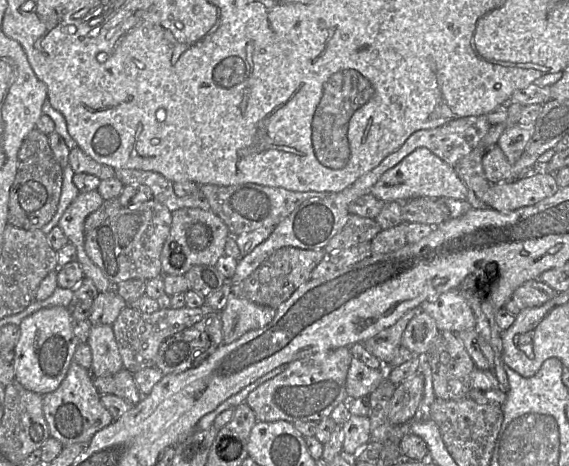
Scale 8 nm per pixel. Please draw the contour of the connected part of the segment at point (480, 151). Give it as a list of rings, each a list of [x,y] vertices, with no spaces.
[[[518,103],[508,104],[508,117],[506,121],[491,126],[479,145],[453,166],[458,177],[467,188],[466,201],[474,209],[487,208],[485,204],[485,194],[491,185],[484,174],[482,166],[483,156],[490,148],[497,145],[500,136],[507,129],[518,125],[523,106]]]

